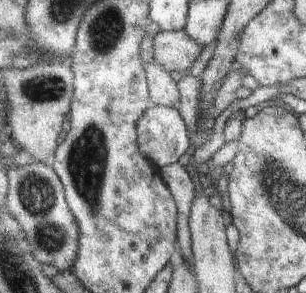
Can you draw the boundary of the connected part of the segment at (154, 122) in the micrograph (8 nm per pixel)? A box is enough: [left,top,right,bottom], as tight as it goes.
[138,104,194,169]

